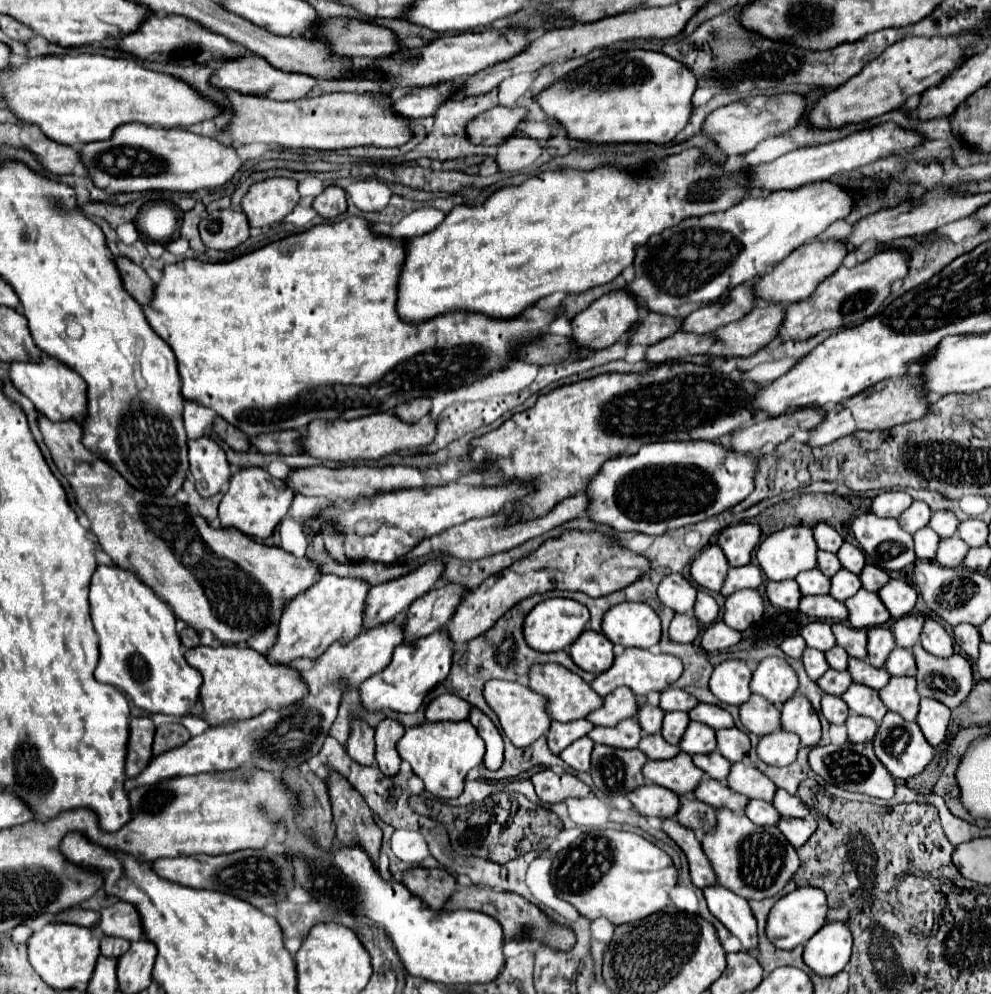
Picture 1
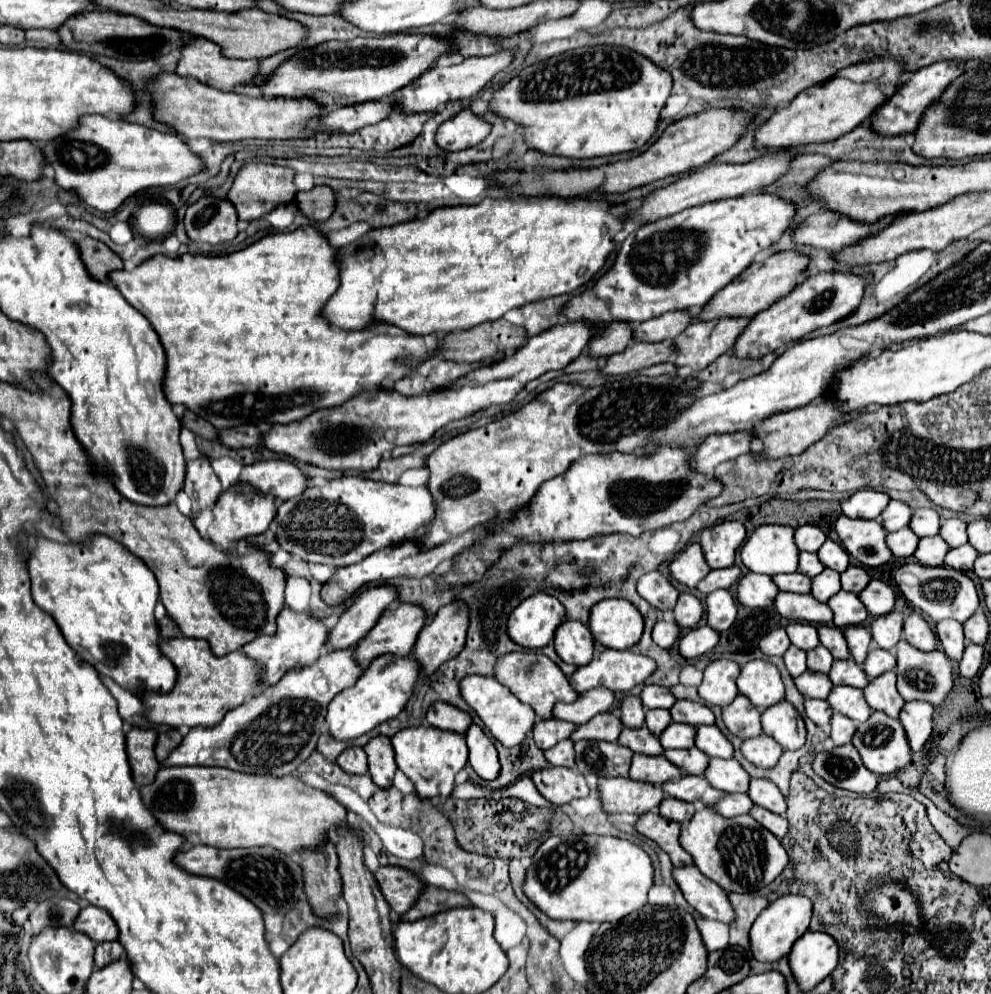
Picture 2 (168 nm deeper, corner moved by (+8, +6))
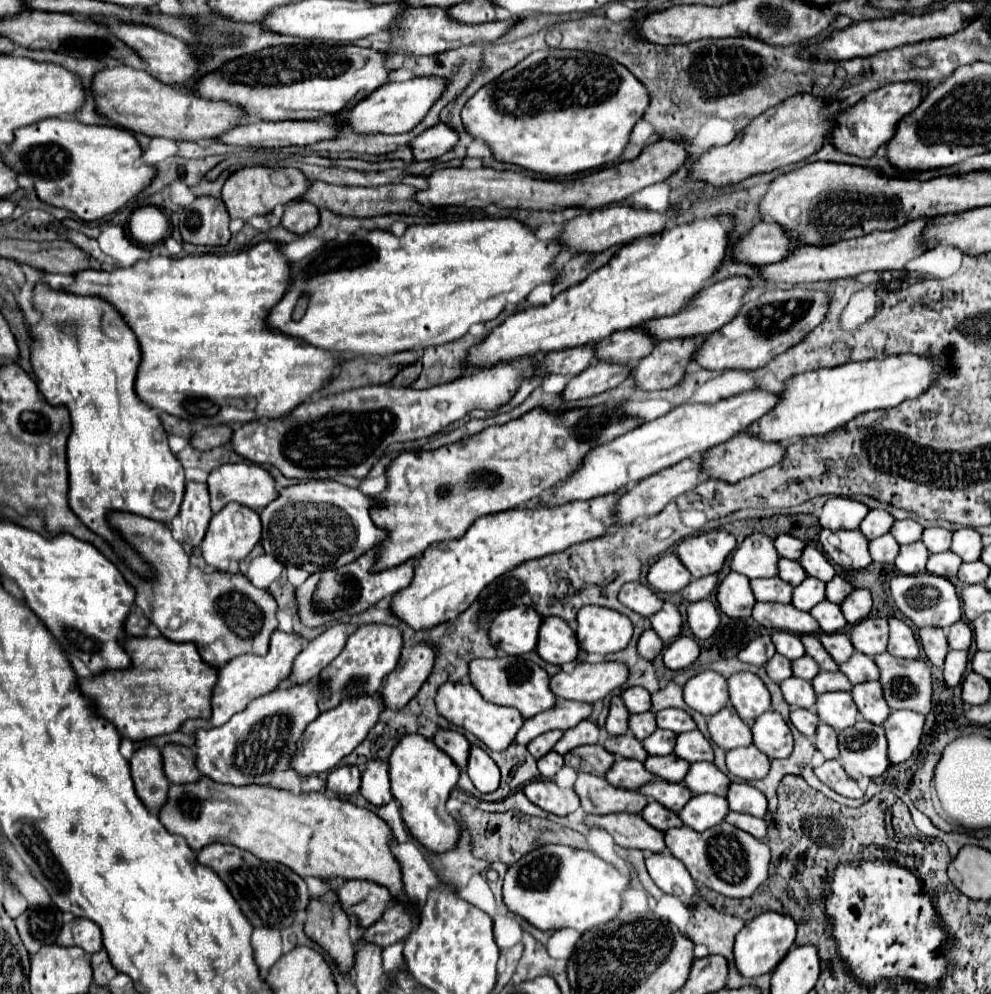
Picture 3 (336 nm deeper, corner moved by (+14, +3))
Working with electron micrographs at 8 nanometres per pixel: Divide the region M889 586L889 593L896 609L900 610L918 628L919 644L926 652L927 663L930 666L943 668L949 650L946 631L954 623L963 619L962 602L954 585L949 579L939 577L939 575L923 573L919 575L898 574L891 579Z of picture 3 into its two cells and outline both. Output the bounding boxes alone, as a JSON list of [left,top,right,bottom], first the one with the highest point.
[[889,573,963,631],[918,627,949,668]]

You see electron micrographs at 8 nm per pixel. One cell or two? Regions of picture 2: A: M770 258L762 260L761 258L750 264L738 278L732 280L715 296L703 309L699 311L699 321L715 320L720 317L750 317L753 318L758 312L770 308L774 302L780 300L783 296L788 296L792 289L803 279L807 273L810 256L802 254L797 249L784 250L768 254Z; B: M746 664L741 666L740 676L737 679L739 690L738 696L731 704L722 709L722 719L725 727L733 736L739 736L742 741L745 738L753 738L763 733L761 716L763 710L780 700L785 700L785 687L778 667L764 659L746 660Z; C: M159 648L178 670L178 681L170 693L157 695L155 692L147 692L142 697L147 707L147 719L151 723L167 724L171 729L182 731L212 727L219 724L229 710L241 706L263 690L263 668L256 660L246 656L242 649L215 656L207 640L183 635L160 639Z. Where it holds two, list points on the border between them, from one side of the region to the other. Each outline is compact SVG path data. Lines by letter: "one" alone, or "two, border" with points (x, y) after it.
A: one
B: two, border (739, 693), (745, 695), (755, 707), (762, 711)
C: one

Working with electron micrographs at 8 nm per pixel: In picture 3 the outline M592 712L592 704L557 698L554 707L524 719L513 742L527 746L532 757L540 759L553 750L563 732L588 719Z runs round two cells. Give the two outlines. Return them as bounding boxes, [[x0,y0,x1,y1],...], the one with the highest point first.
[[514,698,593,746],[527,731,563,759]]

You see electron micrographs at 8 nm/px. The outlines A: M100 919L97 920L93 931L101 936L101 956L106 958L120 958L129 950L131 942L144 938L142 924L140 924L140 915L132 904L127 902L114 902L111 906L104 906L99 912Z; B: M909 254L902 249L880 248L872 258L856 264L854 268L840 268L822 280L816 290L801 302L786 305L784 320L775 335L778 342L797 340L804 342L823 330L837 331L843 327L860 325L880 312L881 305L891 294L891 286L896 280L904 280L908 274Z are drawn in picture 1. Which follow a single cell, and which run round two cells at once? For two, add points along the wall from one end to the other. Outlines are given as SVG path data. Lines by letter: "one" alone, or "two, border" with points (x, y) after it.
A: two, border (101, 936), (122, 937), (130, 943)
B: one

